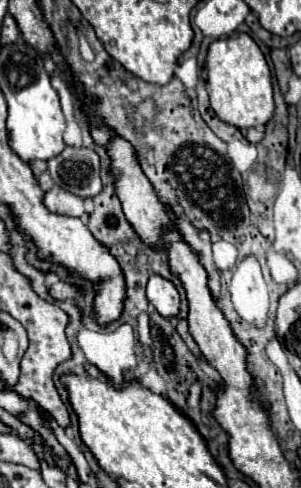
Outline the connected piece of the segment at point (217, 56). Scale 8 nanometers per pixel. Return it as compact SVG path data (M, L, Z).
M235 33L227 39L217 39L209 45L207 53L207 89L211 97L211 109L217 117L229 125L239 129L261 129L275 111L273 105L273 85L271 85L271 71L261 53L259 45L247 33Z

